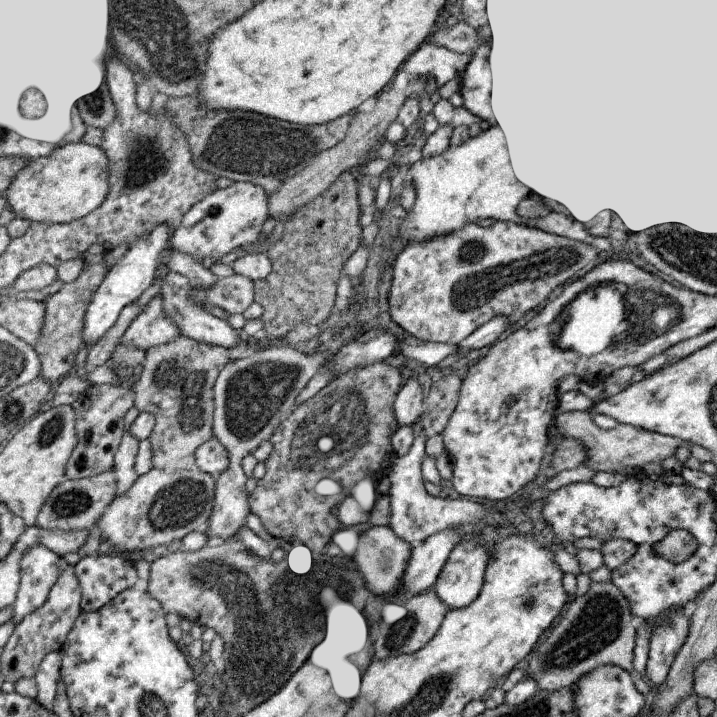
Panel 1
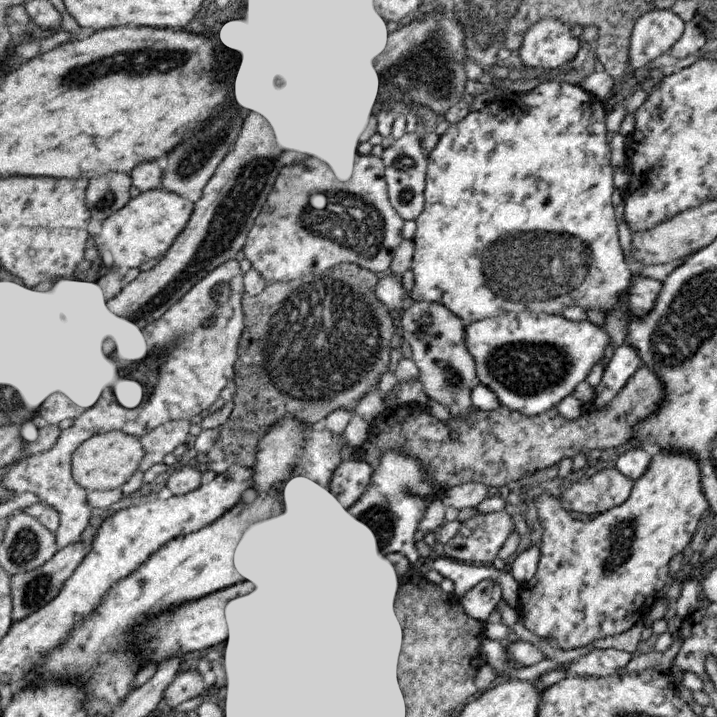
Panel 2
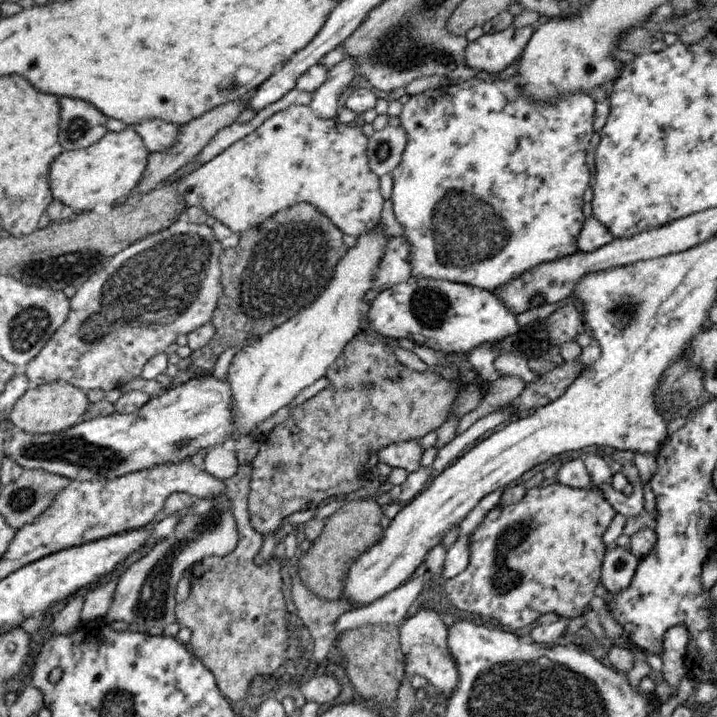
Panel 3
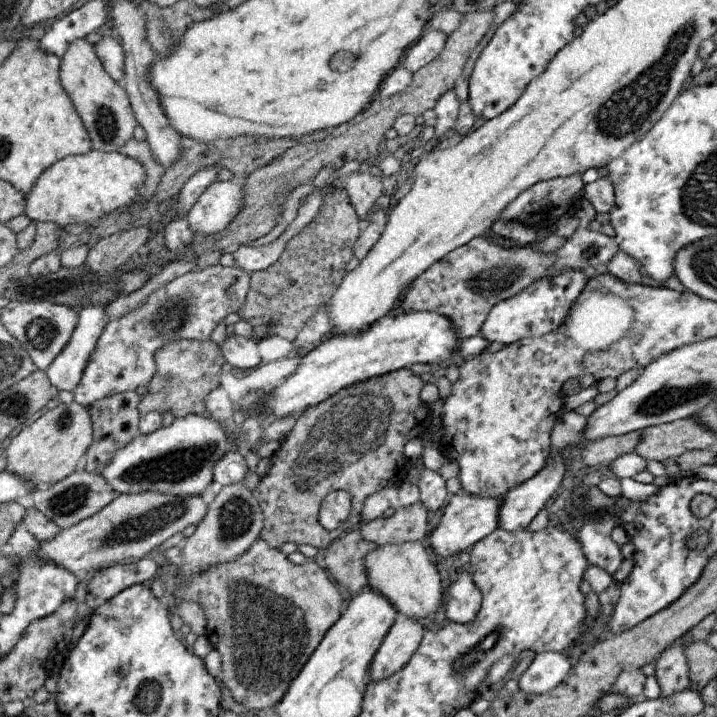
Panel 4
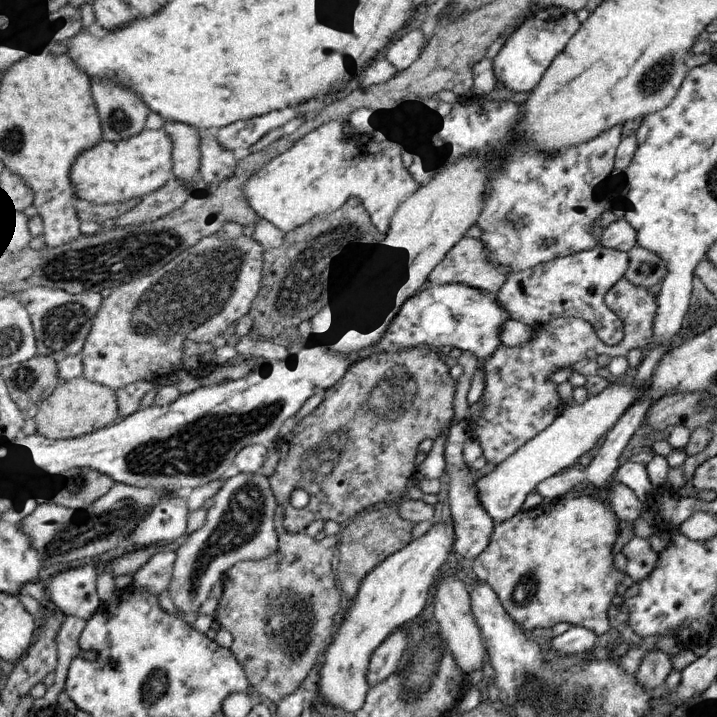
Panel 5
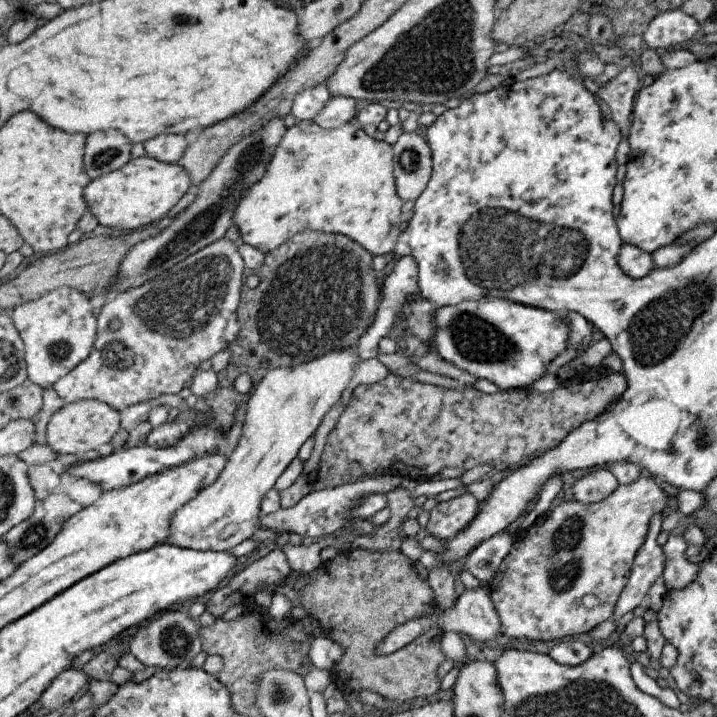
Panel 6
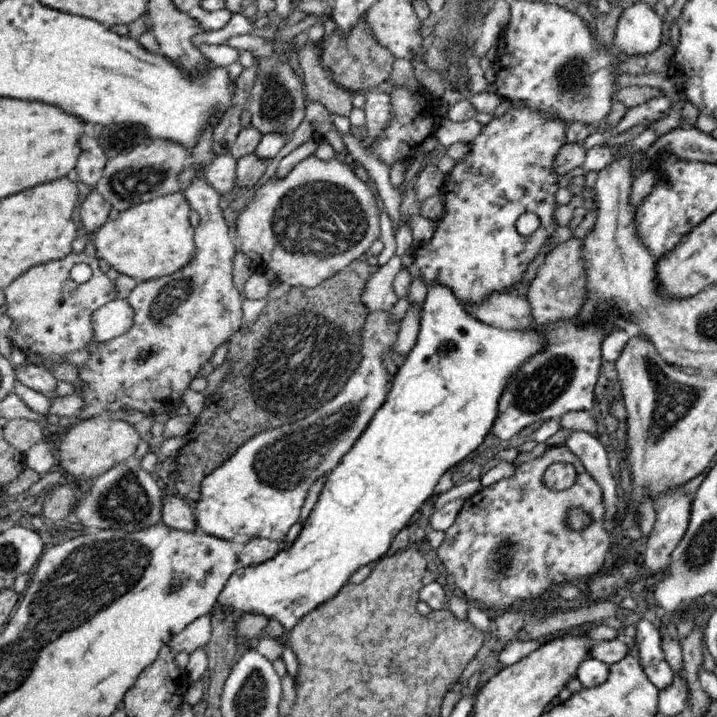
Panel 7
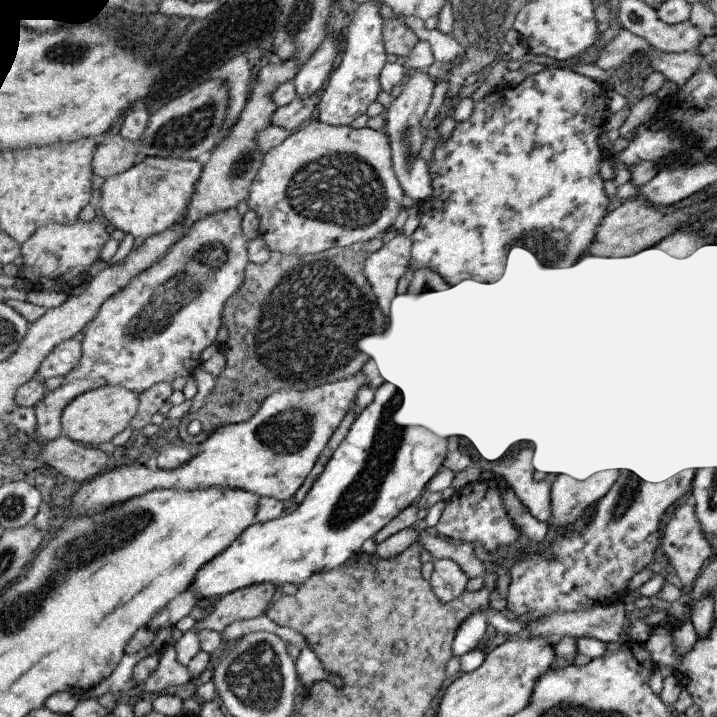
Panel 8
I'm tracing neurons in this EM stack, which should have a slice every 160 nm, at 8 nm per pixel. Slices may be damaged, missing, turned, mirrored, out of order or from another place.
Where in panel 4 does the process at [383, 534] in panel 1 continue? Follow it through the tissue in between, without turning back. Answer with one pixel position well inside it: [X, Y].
[405, 576]

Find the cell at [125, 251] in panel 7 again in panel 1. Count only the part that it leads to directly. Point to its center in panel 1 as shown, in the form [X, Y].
[67, 186]

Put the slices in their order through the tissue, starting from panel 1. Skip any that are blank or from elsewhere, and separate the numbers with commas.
1, 4, 5, 3, 6, 2, 8, 7

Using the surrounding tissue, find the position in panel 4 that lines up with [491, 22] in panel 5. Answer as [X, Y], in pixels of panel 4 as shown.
[477, 41]

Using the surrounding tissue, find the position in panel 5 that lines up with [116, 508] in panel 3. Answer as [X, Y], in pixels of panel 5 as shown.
[155, 510]

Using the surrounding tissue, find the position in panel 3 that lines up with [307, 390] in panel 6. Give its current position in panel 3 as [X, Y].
[279, 368]

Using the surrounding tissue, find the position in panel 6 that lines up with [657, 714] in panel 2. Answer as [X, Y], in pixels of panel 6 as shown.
[629, 704]

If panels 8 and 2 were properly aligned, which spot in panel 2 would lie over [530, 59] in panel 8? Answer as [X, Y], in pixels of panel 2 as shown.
[523, 75]

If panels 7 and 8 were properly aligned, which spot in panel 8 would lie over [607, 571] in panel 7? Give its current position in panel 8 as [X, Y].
[611, 547]

